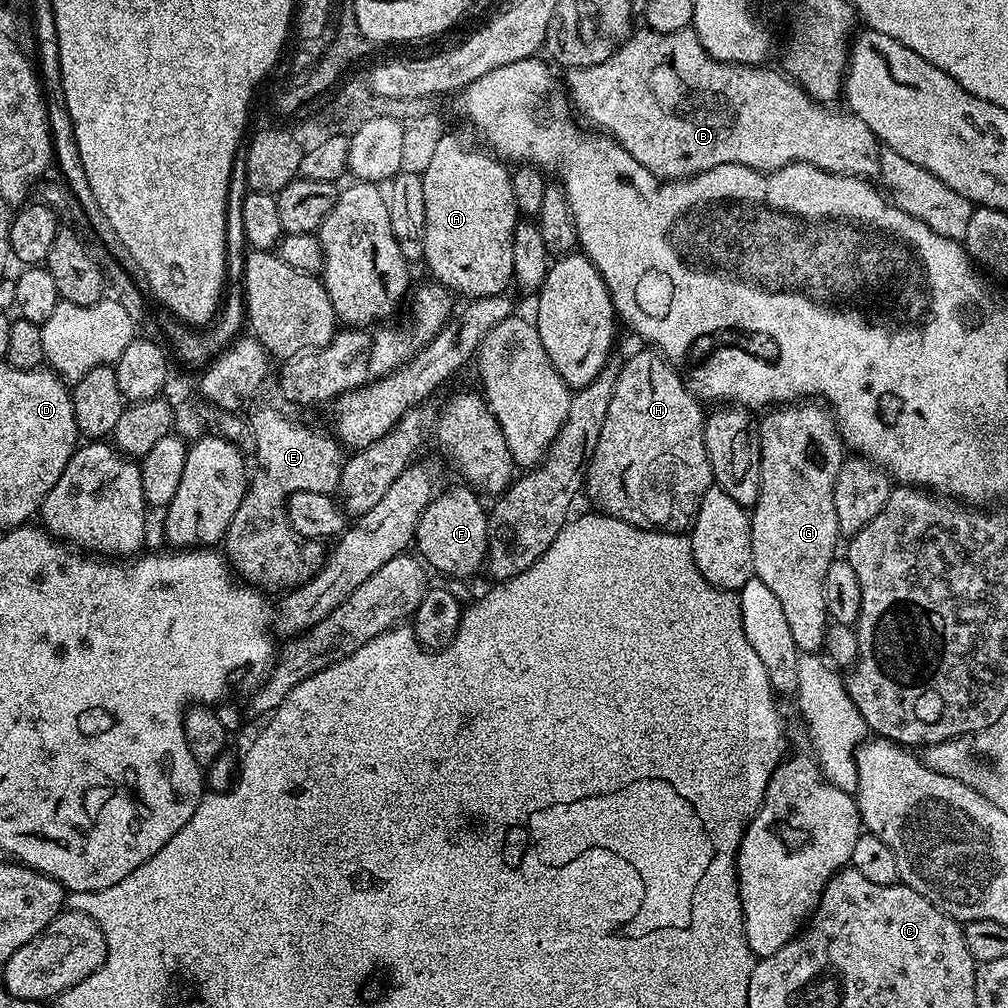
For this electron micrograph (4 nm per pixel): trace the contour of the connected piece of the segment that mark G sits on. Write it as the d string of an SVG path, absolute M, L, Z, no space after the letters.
M789 402L773 407L759 417L758 427L760 430L760 493L756 507L751 509L750 519L752 522L752 553L754 554L754 566L752 571L755 579L766 582L774 594L774 600L782 602L782 610L786 613L786 623L790 626L790 634L794 634L796 648L804 654L816 654L825 647L825 636L830 625L828 607L824 597L824 579L830 570L832 561L837 559L836 540L841 539L838 530L838 514L834 514L834 482L840 473L840 467L846 459L846 445L840 438L840 430L836 427L836 417L823 403L820 402Z

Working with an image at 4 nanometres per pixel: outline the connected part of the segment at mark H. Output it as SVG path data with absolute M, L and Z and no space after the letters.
M652 346L641 349L621 363L610 410L602 434L598 434L598 446L594 446L594 454L588 461L586 496L588 492L603 515L633 524L635 528L684 534L696 523L698 506L714 484L704 441L706 412L700 409L701 401L684 384L676 367L661 352Z

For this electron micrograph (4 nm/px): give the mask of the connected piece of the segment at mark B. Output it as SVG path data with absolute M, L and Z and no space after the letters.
M647 26L641 29L641 32L640 29L633 31L606 62L567 69L566 95L573 109L579 115L581 112L593 129L617 140L634 162L646 166L646 170L661 180L687 180L689 176L723 164L741 164L759 172L772 172L797 162L813 164L828 172L842 172L846 176L879 177L882 148L862 118L843 111L831 112L831 107L813 100L783 71L716 60L705 50L691 27L673 32L655 32Z

